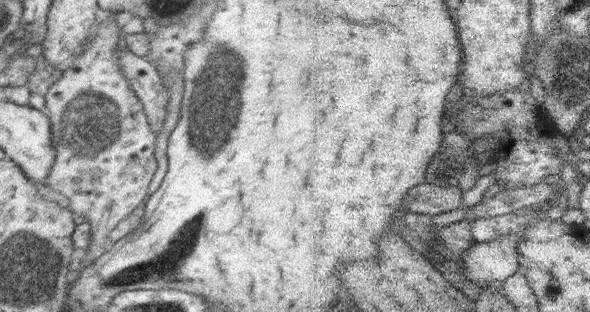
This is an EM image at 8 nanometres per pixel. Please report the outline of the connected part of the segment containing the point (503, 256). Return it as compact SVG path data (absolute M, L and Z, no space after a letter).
M503 233L498 240L478 242L463 257L465 275L481 286L498 280L505 283L521 269L521 253L518 250L520 240L521 235L517 233Z

